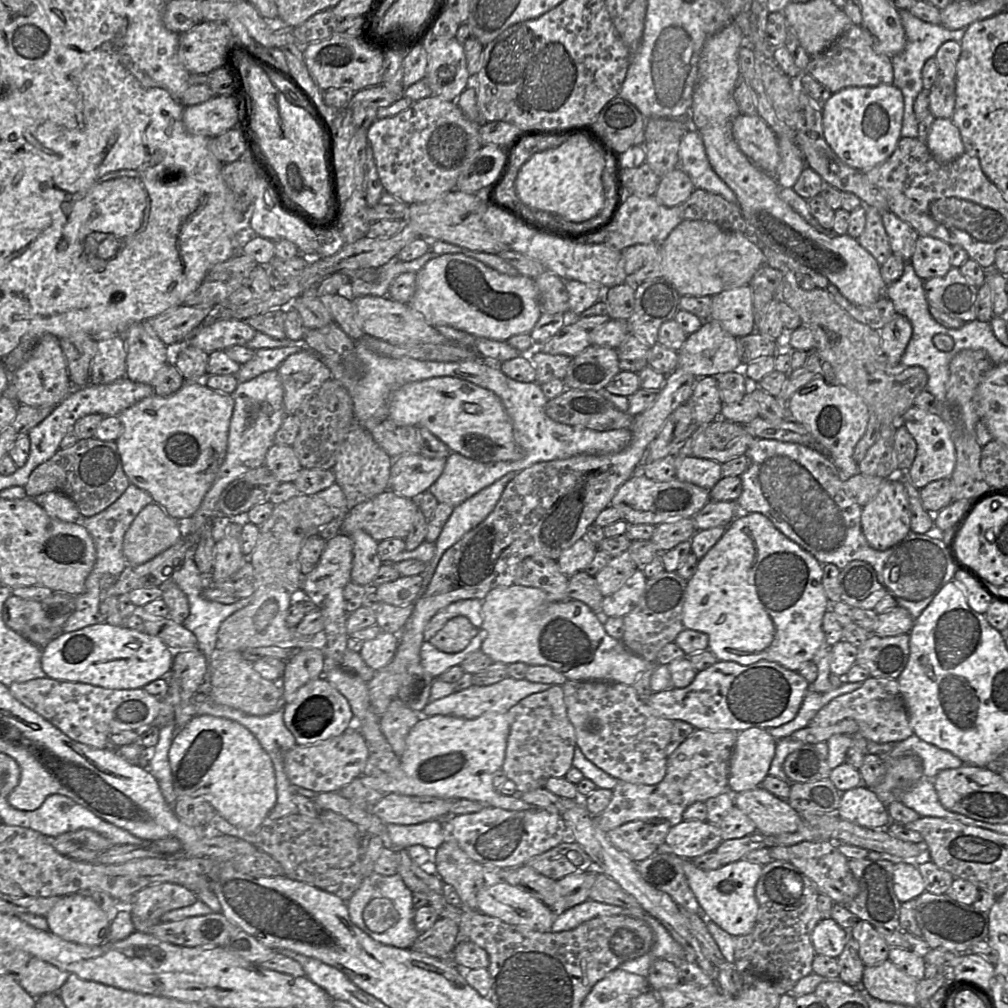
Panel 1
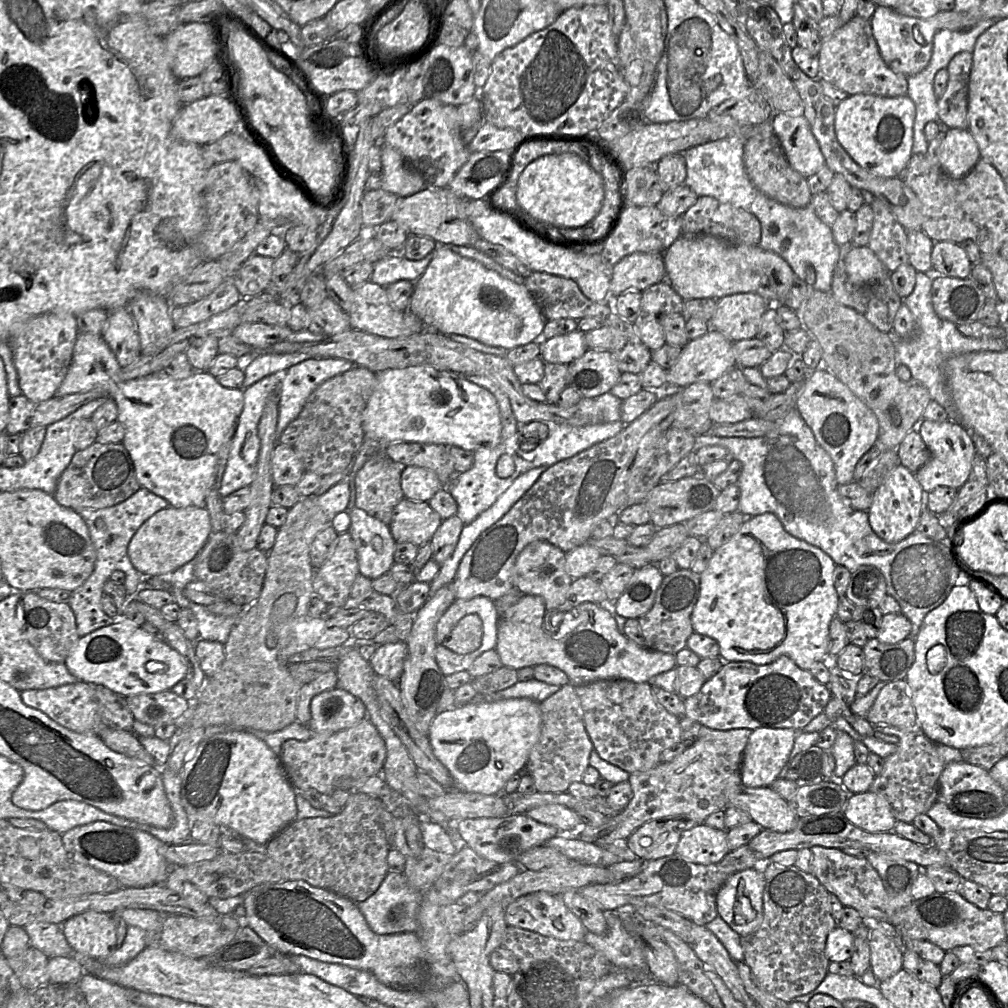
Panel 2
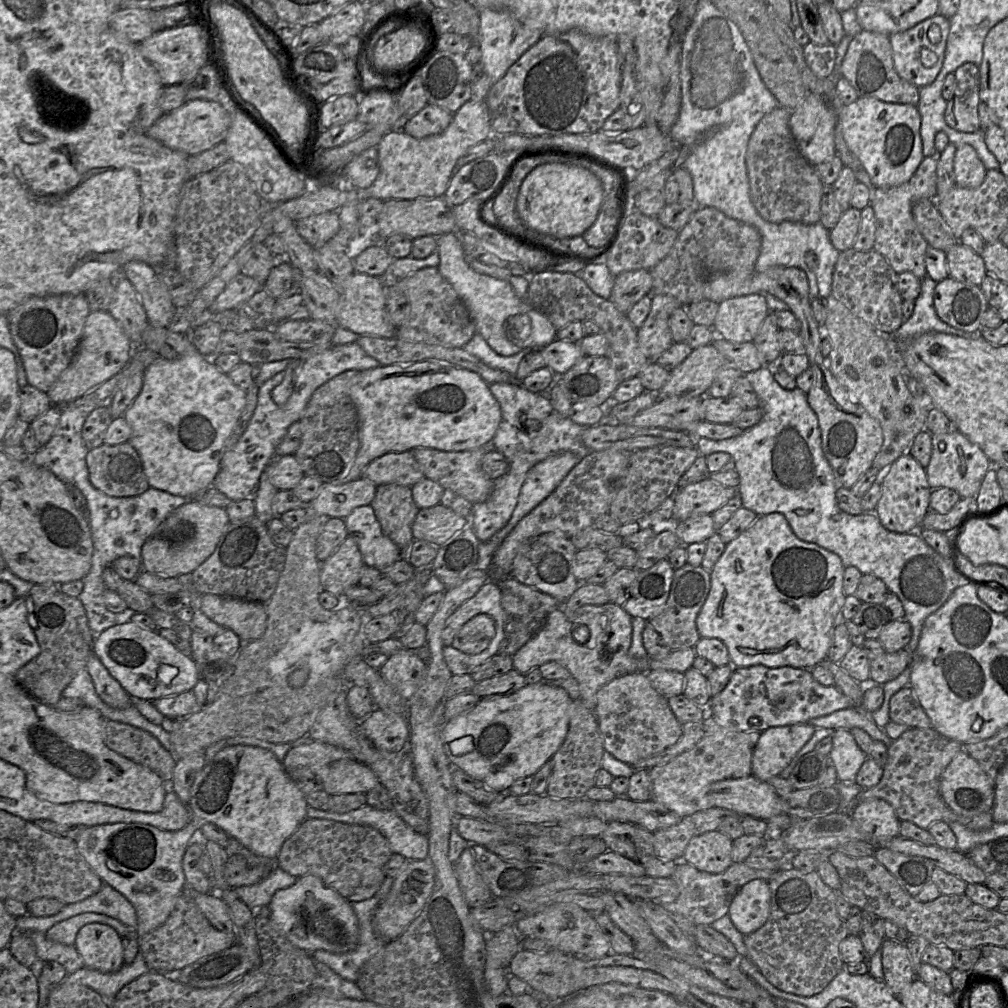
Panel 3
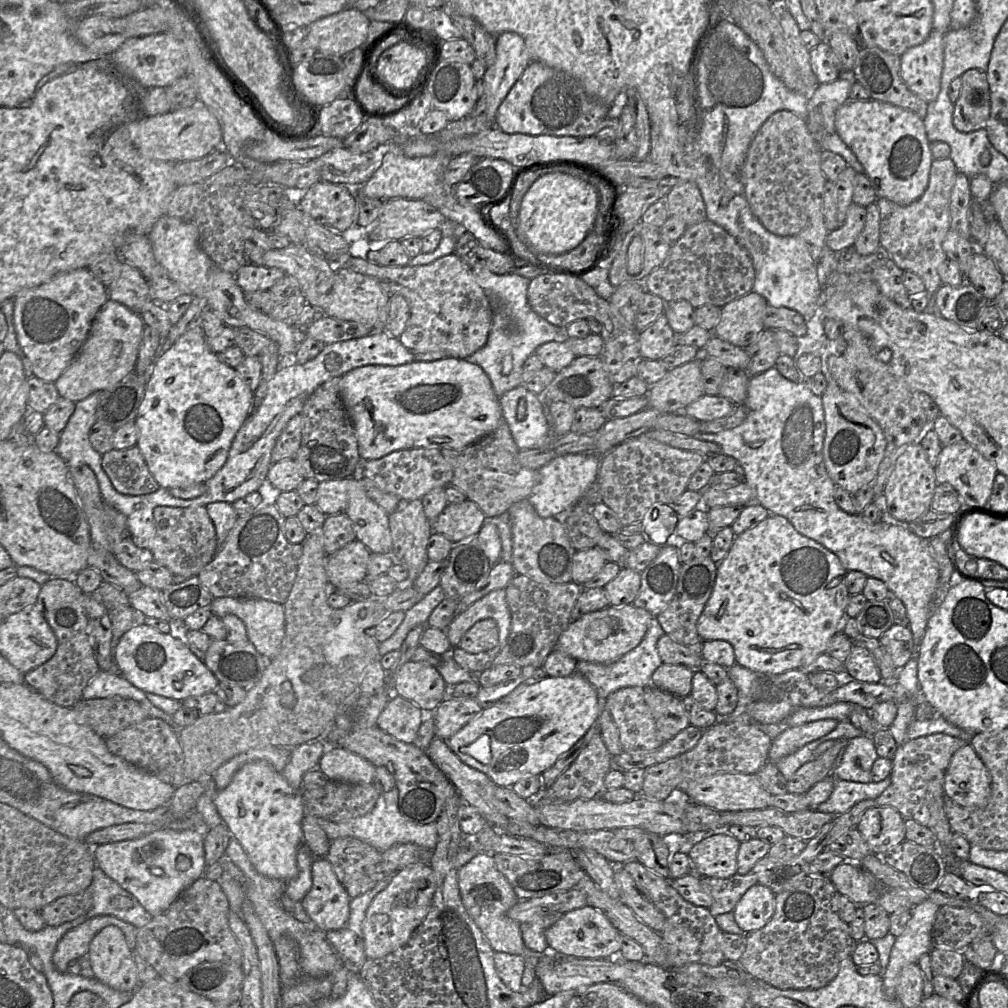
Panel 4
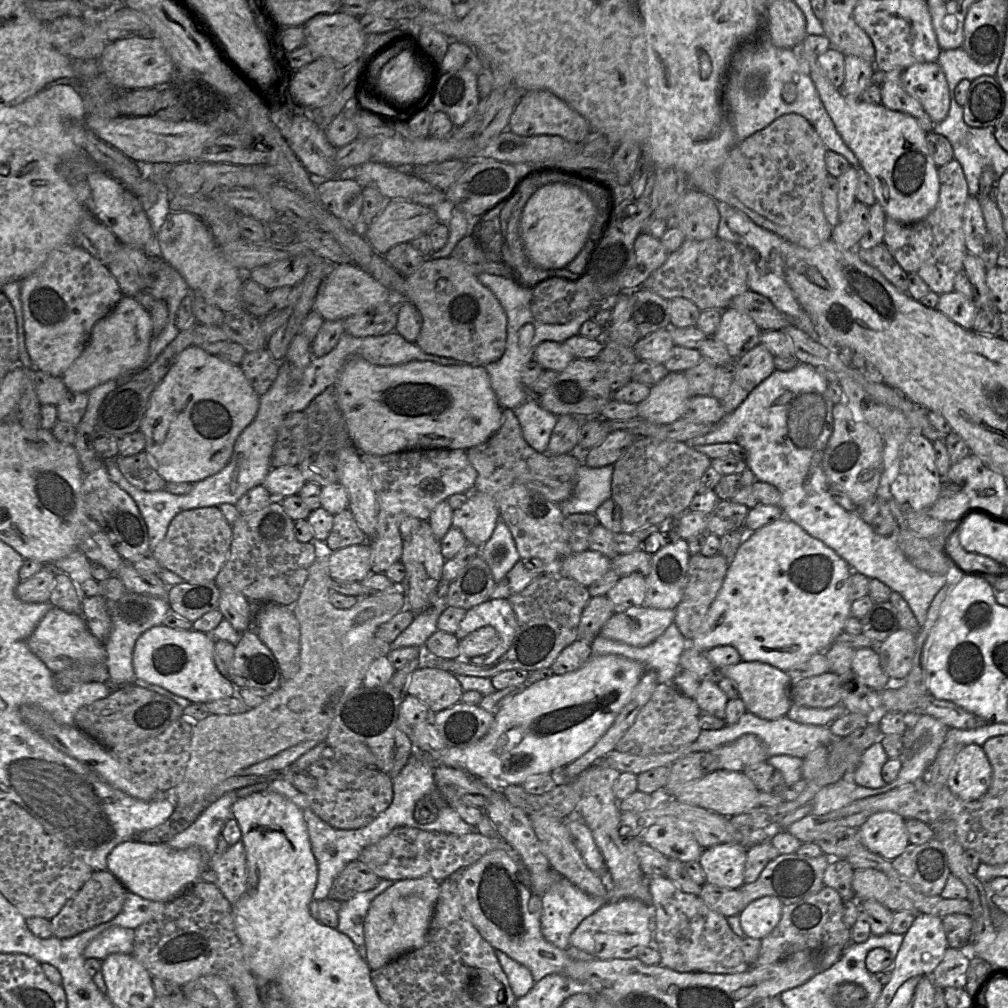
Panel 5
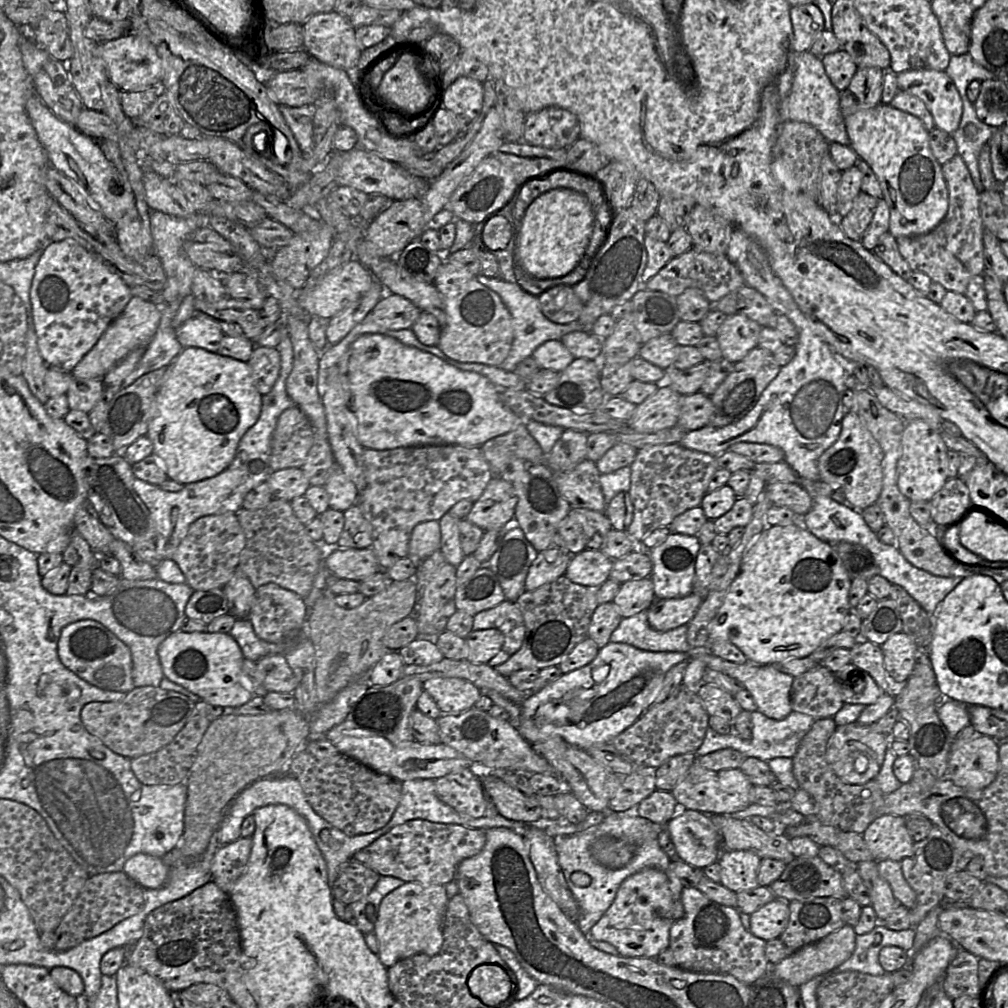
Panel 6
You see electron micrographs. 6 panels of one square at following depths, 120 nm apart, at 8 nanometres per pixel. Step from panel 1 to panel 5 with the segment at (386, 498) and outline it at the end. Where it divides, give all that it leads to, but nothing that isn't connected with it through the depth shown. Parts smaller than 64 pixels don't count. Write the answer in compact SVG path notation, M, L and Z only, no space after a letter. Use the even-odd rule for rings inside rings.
M472 491L467 502L453 511L452 527L460 530L468 543L485 544L500 520L496 501L489 495Z

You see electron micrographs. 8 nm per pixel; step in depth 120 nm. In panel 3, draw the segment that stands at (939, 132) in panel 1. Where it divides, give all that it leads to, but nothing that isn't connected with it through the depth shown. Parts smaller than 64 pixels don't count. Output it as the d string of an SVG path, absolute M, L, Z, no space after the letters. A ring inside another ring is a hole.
M962 144L956 146L953 160L955 184L962 188L977 188L984 179L987 169L978 157L975 149Z

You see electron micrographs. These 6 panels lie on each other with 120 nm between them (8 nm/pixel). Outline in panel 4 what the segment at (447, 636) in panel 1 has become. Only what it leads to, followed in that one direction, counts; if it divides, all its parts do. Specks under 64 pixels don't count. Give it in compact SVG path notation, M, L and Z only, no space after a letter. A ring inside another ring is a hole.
M494 619L476 622L461 638L458 647L472 654L493 649L498 644L499 630Z

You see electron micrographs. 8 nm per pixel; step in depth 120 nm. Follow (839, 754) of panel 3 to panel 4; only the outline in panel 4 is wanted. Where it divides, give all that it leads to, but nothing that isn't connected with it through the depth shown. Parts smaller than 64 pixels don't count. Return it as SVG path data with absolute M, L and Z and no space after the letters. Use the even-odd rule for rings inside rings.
M860 735L847 740L834 777L846 781L870 783L871 769L878 758L872 737Z

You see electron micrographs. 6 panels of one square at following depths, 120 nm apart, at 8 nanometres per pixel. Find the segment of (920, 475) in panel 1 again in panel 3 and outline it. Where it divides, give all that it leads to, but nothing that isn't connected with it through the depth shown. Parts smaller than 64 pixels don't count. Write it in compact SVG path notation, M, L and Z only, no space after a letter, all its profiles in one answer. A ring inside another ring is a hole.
M963 433L932 434L932 454L926 469L927 480L932 490L949 488L956 491L962 498L975 498L987 471L993 463L975 443Z

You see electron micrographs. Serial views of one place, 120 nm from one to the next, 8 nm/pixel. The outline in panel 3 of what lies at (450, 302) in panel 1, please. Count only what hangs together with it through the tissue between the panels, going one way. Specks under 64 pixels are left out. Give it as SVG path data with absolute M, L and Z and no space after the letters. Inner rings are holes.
M460 231L443 234L437 238L440 274L452 285L466 306L480 334L498 354L511 356L524 349L542 349L557 339L557 329L527 300L521 299L505 280L474 271L466 262Z

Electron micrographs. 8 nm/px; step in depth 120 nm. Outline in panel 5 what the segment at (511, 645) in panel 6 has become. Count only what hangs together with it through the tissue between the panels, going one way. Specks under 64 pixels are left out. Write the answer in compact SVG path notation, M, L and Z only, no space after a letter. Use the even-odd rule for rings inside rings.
M491 598L469 610L461 621L455 636L462 640L483 626L492 626L499 634L499 643L491 652L469 658L474 665L488 665L503 656L511 647L517 633L518 623L508 599Z

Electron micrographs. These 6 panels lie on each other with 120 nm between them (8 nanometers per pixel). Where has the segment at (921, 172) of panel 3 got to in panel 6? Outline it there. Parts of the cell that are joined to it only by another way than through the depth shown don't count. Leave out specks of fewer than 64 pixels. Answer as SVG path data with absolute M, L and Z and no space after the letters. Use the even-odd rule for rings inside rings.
M956 154L941 167L948 190L948 210L943 220L931 231L896 238L898 250L912 271L921 271L947 291L964 294L971 278L981 276L985 267L983 232L980 215L980 193L971 179L963 159Z

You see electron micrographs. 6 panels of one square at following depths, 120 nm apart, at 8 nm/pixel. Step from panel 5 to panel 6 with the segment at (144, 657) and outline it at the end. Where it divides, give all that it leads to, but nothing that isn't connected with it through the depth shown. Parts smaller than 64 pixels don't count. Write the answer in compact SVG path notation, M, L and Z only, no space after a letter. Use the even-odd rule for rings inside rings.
M176 632L158 648L164 678L198 695L204 702L236 708L256 696L252 682L243 674L245 657L236 640L226 633Z

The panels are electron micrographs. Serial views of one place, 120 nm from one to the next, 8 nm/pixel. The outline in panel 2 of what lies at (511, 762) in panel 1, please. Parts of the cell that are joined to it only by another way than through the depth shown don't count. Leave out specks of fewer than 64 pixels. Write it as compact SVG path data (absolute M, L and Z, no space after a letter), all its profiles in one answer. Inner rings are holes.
M573 685L561 686L556 693L540 702L539 705L542 716L541 734L529 754L524 772L529 773L533 778L536 792L564 793L572 783L582 782L583 774L589 767L591 752L594 750L593 742L585 728L583 710Z

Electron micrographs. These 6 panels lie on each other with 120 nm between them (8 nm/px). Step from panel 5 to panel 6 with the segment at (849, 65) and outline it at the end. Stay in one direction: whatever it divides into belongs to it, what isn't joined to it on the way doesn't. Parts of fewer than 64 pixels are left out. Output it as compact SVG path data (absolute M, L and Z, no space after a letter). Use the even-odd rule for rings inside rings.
M877 67L857 69L848 87L840 92L839 106L843 117L882 103L884 73Z

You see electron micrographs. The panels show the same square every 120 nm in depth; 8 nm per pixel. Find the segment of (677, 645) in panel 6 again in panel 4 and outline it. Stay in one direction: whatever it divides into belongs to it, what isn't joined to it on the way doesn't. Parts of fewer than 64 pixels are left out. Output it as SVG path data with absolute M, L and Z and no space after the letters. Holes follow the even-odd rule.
M654 617L637 647L610 664L580 661L577 663L575 673L584 677L596 689L598 697L602 701L621 688L634 686L646 688L652 684L653 673L663 663L657 651L657 642L663 634L663 629Z

